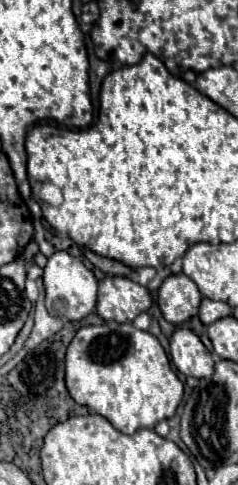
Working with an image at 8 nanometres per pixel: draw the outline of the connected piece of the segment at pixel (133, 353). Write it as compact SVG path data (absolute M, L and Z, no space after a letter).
M131 323L81 327L67 347L65 383L77 405L105 417L127 435L137 429L151 429L155 423L173 417L183 399L183 383L171 369L161 343Z

